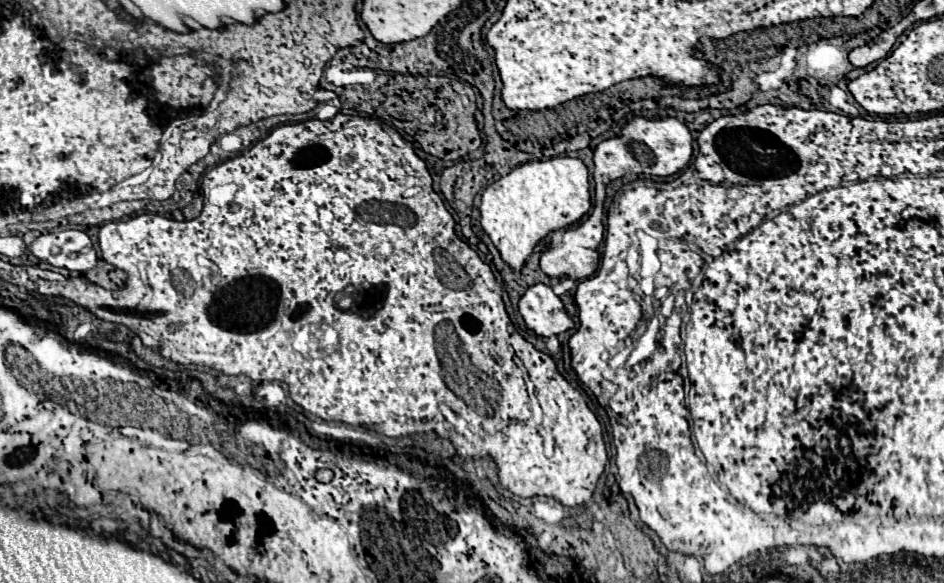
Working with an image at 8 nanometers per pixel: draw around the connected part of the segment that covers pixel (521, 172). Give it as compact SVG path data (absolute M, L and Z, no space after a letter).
M556 156L544 162L526 162L482 192L480 224L498 248L502 260L514 270L520 270L544 236L578 222L590 210L588 190L588 168L580 158Z

